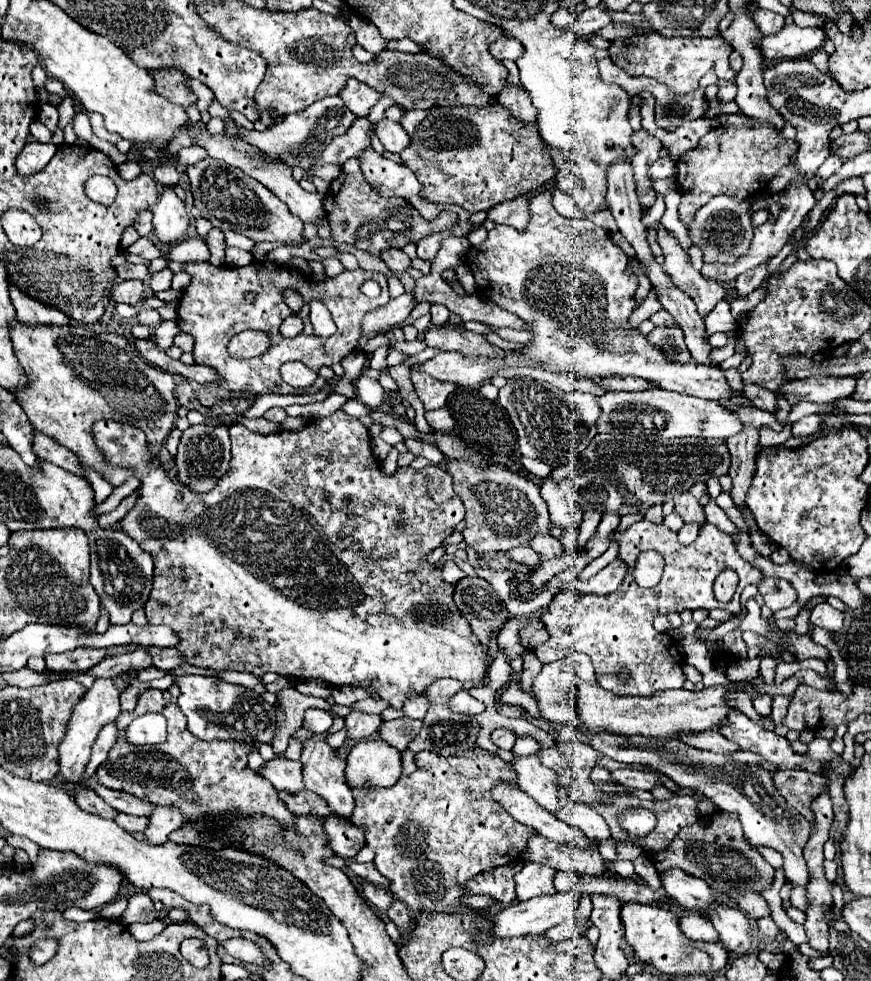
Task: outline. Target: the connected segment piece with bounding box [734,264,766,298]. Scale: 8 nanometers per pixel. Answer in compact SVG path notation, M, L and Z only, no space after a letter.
M766 264L758 266L756 270L748 270L748 272L740 274L740 278L736 278L736 282L734 282L736 296L738 298L740 296L748 296L750 292L754 292L762 284L764 278L766 278Z

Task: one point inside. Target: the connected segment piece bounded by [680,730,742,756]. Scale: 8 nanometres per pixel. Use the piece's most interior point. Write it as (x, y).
(712, 740)

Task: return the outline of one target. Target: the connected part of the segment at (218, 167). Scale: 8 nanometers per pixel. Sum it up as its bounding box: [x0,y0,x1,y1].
[188,156,304,244]

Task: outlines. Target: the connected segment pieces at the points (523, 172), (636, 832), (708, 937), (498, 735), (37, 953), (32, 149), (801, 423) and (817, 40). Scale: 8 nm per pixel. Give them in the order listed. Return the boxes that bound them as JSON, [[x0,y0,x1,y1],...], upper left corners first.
[[400,102,556,214],[620,808,656,838],[680,910,718,942],[492,728,516,750],[30,938,58,964],[16,142,56,176],[792,414,820,436],[760,24,828,60]]

